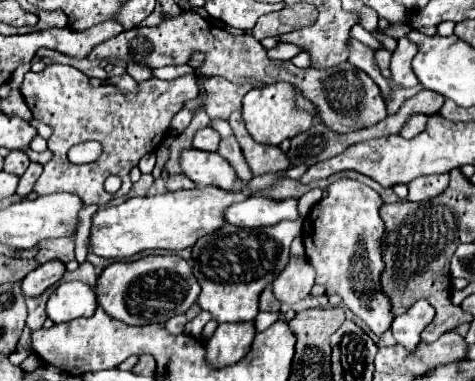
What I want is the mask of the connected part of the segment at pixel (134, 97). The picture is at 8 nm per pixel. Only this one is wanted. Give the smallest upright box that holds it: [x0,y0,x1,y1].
[20,64,198,206]

